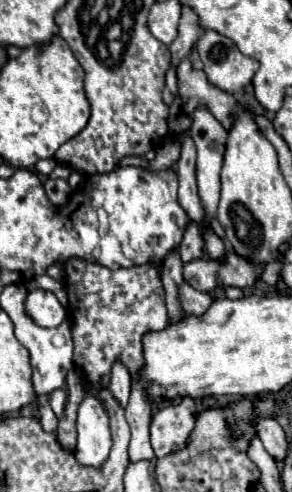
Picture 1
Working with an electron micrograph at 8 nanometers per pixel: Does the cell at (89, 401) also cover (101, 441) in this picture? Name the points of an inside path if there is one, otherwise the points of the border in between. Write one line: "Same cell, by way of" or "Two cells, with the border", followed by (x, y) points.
Same cell, by way of (87, 409)

